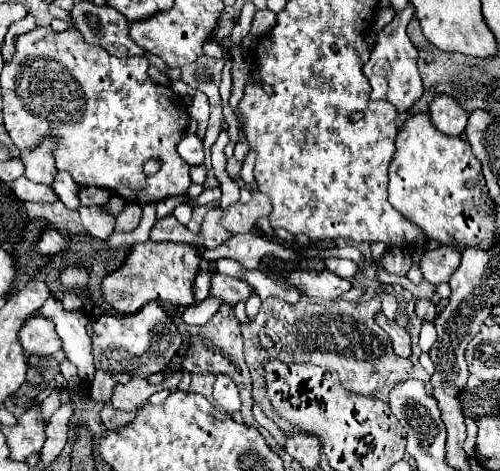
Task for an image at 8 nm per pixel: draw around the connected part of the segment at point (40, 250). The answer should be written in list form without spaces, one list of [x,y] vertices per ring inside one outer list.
[[[47,226],[35,244],[37,254],[63,254],[67,252],[67,248],[69,248],[69,240],[53,226]]]

